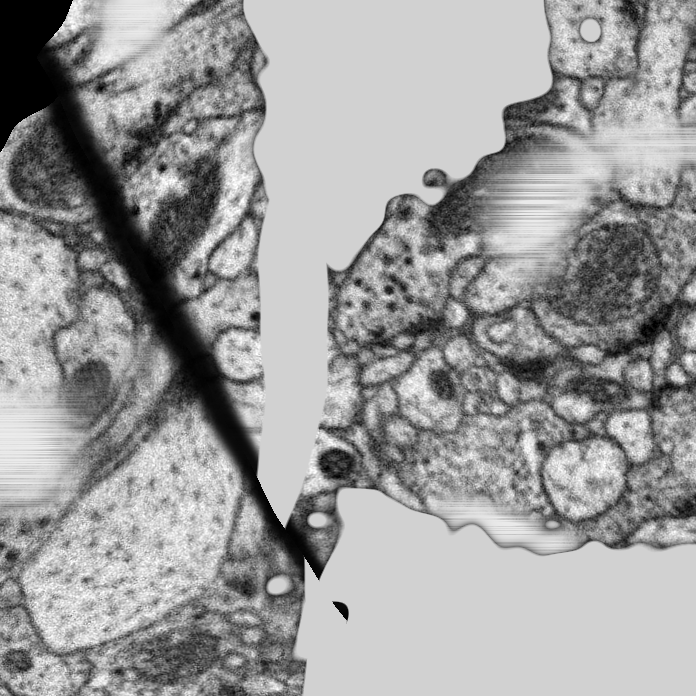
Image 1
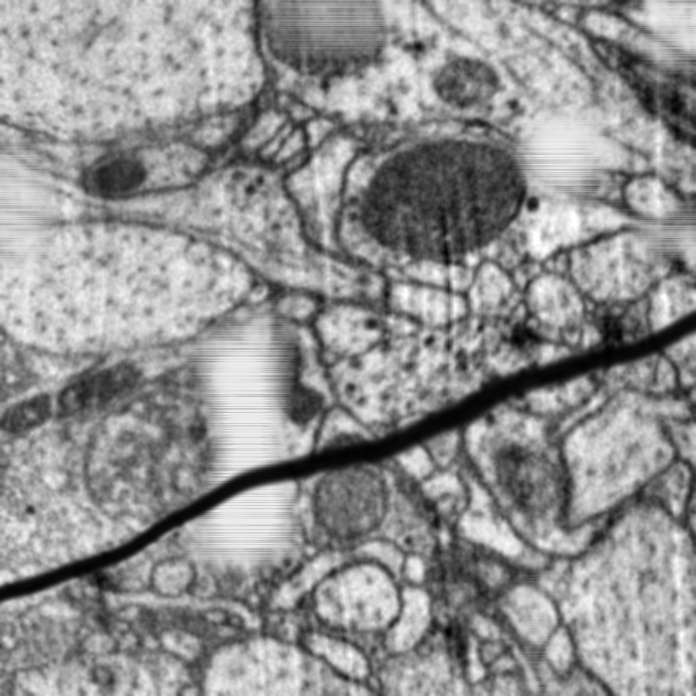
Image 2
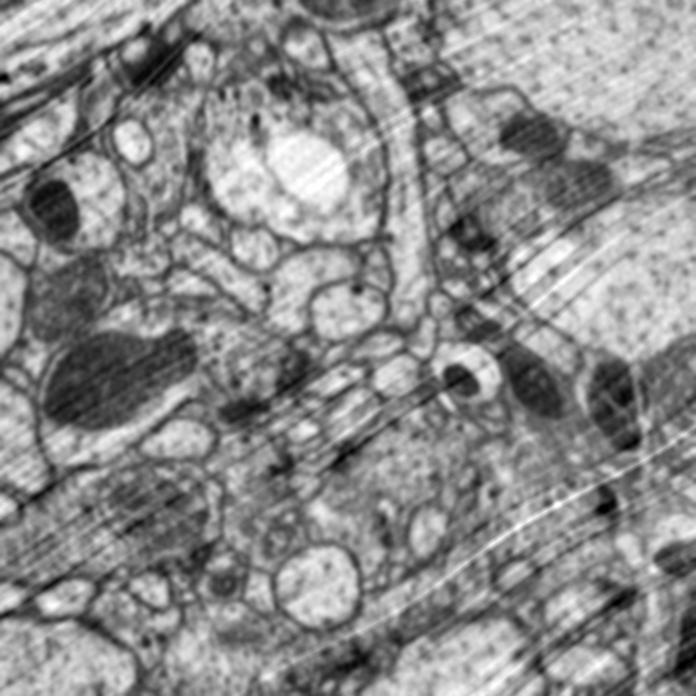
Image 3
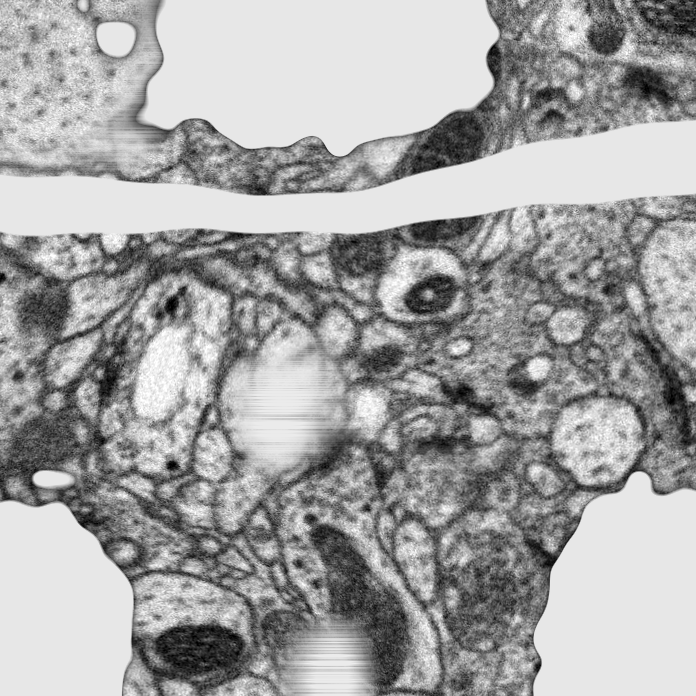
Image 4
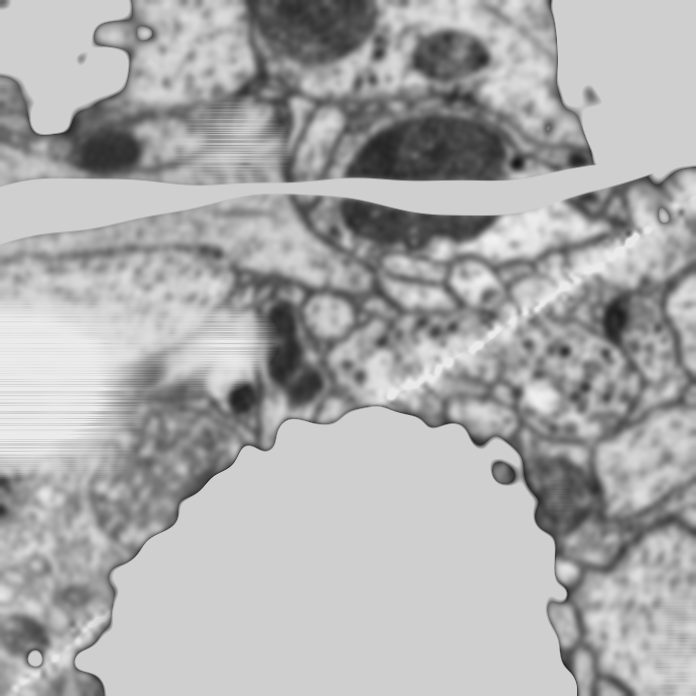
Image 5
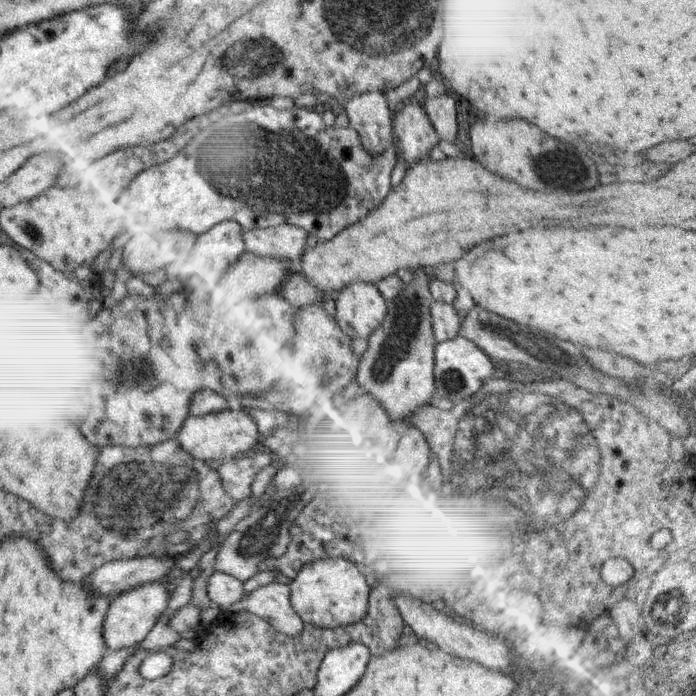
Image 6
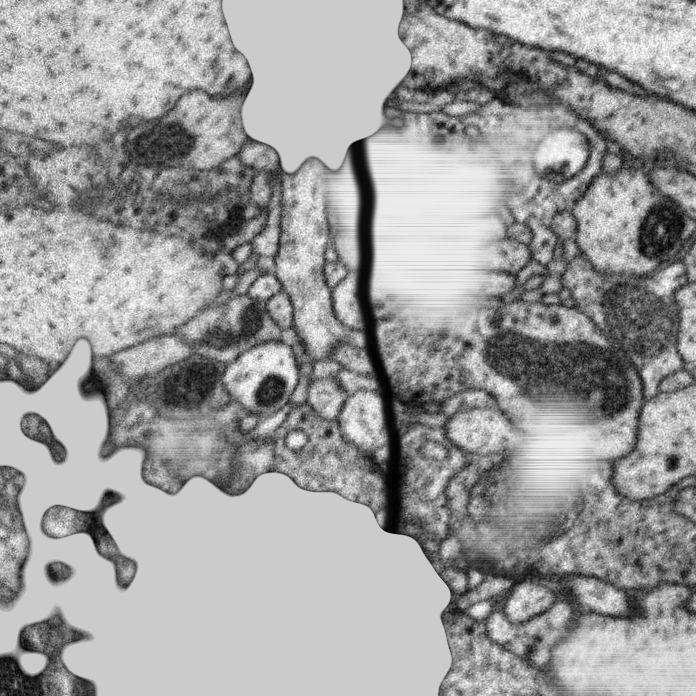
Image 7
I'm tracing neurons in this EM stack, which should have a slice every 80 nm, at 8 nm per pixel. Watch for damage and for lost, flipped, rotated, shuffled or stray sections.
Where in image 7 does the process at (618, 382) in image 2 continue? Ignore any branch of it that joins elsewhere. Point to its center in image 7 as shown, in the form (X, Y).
(640, 316)

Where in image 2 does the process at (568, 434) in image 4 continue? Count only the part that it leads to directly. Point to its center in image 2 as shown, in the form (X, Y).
(369, 598)

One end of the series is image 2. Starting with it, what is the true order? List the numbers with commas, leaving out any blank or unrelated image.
2, 5, 6, 1, 7, 3, 4

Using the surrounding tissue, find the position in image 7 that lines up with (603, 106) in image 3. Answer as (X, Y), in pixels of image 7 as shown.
(101, 105)

